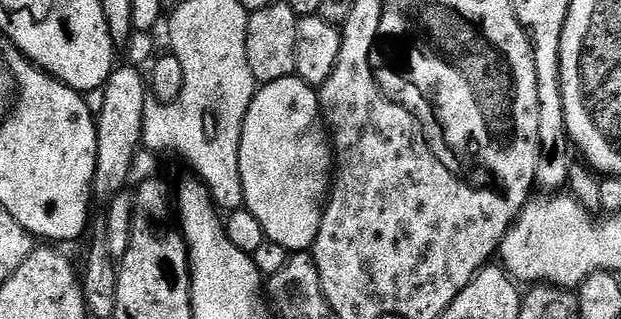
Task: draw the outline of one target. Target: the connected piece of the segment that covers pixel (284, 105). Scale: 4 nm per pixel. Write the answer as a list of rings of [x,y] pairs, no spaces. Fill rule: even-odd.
[[[292,75],[256,88],[255,98],[243,120],[243,130],[239,132],[238,172],[242,204],[263,228],[264,238],[288,251],[307,251],[315,244],[321,210],[329,193],[333,157],[325,144],[325,137],[319,134],[319,125],[321,129],[318,92]]]

